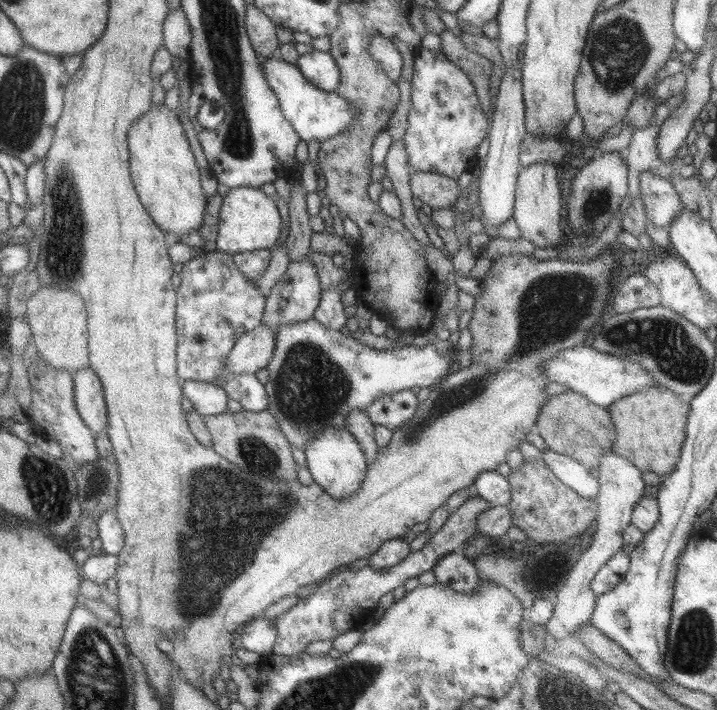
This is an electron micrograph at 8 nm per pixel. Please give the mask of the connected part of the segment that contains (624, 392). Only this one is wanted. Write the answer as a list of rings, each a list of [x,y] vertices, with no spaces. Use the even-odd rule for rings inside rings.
[[[587,344],[566,348],[553,358],[544,362],[548,382],[562,384],[571,391],[582,394],[589,402],[607,409],[618,398],[647,390],[650,386],[659,385],[646,370],[637,363],[621,357],[595,350]]]

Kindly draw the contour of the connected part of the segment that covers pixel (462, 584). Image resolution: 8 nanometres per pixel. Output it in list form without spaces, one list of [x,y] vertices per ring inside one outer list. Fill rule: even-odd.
[[[461,551],[444,554],[434,562],[432,571],[440,583],[466,593],[472,593],[481,580],[473,563]]]

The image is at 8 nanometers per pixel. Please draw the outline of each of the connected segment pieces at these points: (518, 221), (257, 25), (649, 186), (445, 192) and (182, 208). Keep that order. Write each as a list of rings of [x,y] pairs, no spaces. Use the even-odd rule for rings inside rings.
[[[536,163],[523,167],[516,178],[513,221],[521,231],[521,238],[529,240],[533,247],[550,251],[561,240],[561,196],[558,182],[558,164]]]
[[[252,3],[246,5],[245,16],[246,33],[255,54],[261,60],[276,55],[278,43],[275,30],[277,26],[266,14],[259,12]]]
[[[651,171],[639,174],[639,191],[645,217],[657,228],[668,227],[685,210],[672,184]]]
[[[411,171],[409,187],[413,198],[437,210],[450,208],[462,191],[455,179],[420,171]]]
[[[163,105],[151,106],[150,109],[142,114],[127,131],[127,146],[129,151],[129,170],[133,187],[140,203],[151,217],[151,221],[167,234],[171,239],[183,238],[194,231],[198,231],[202,226],[206,199],[203,196],[199,182],[199,172],[195,165],[193,154],[183,128],[179,123],[176,111],[169,110]]]

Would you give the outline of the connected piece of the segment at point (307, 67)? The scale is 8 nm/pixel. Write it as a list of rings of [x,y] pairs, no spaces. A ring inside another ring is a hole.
[[[312,50],[294,62],[299,72],[322,91],[335,91],[340,81],[339,69],[328,51]]]

